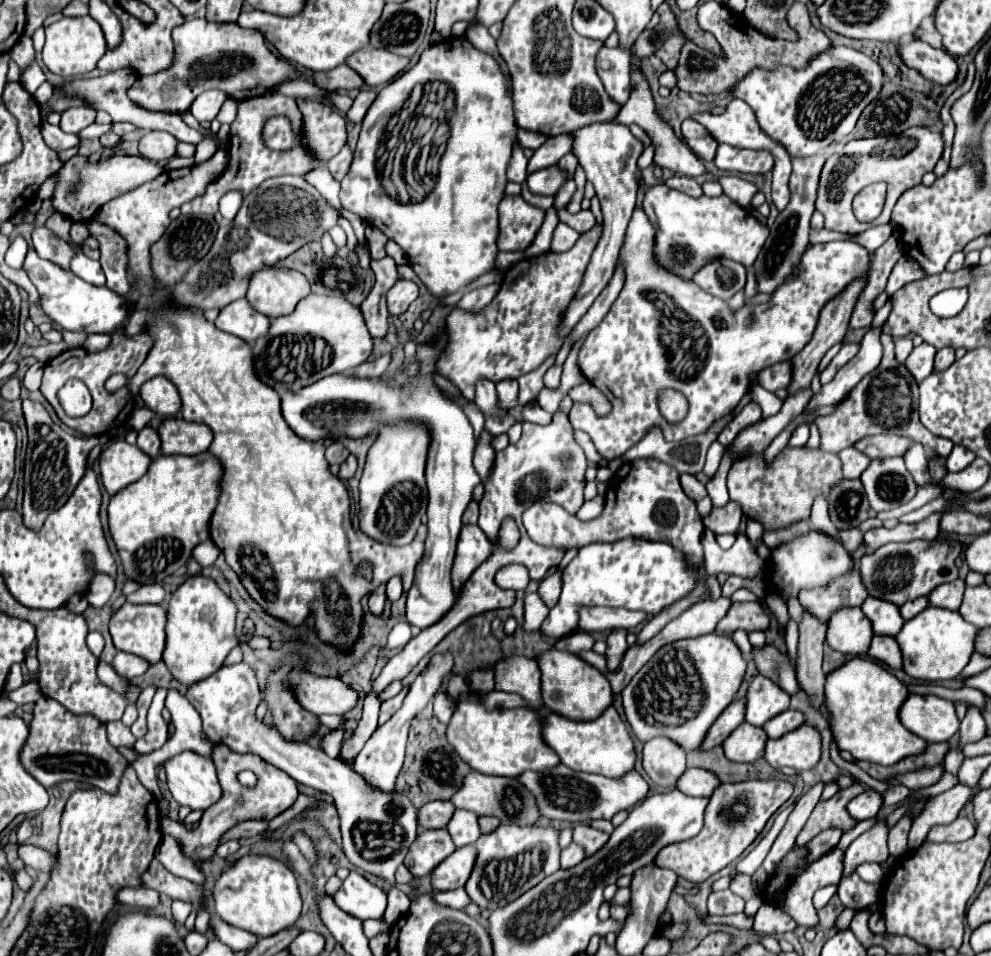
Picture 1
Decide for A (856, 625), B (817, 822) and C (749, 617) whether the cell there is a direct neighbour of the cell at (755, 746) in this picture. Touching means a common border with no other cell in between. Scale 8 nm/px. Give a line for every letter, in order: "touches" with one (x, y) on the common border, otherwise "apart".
A: apart
B: apart
C: apart

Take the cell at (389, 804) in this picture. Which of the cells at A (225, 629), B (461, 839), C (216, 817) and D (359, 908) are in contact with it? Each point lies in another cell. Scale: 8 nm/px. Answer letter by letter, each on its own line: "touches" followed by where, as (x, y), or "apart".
A: touches (206, 678)
B: apart
C: touches (261, 758)
D: touches (385, 907)

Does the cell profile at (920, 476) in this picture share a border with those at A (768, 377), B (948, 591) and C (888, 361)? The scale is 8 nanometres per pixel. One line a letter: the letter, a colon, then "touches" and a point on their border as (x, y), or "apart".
A: apart
B: apart
C: touches (921, 444)

